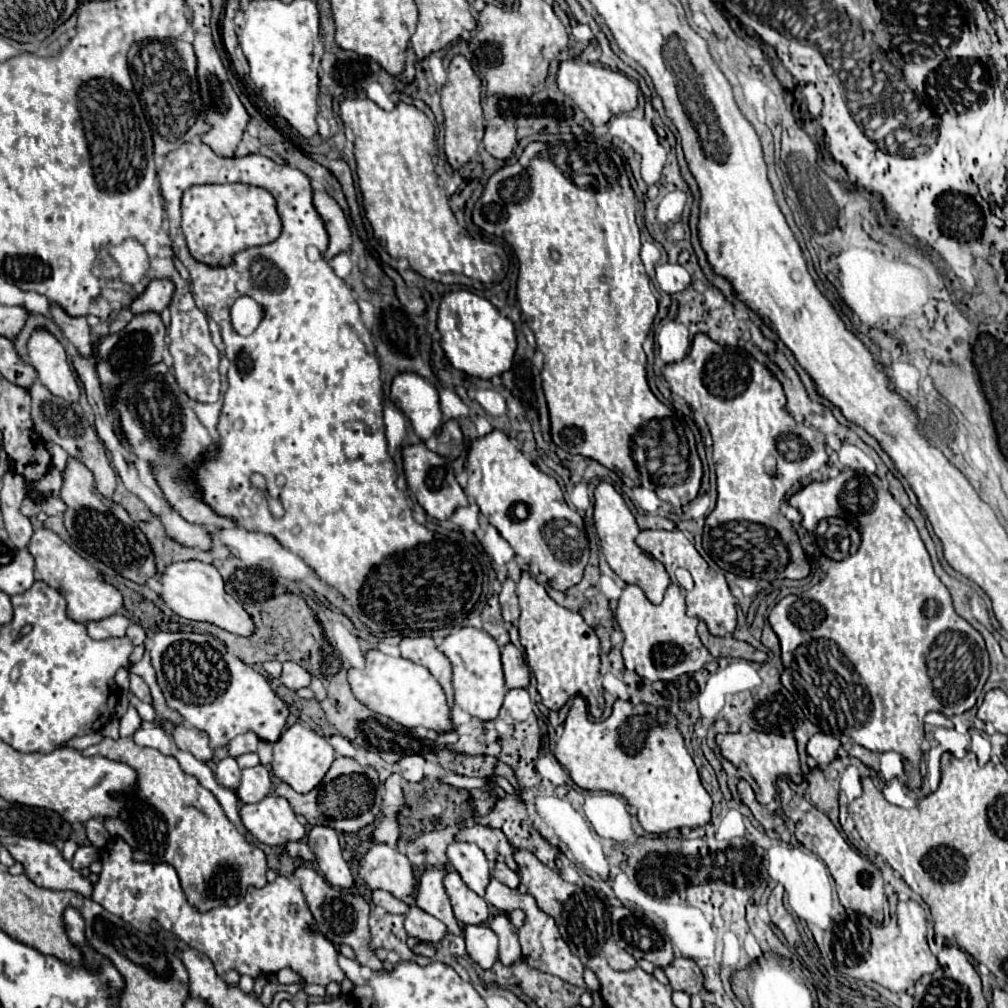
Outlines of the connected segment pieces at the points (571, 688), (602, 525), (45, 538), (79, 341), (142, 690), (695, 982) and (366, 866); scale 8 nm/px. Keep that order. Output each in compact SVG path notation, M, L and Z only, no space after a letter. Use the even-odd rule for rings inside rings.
M522 573L520 581L516 583L516 595L520 601L520 619L518 619L518 631L520 631L520 643L524 645L524 651L538 651L538 693L542 697L542 703L558 711L570 697L584 697L590 705L594 715L602 715L604 709L604 689L600 681L600 641L590 625L582 619L580 613L568 611L566 607L560 607L556 601L552 601L546 593L546 589L536 583L536 579L530 573ZM528 617L536 617L536 621L528 623Z
M600 483L594 489L594 525L596 525L598 537L600 537L602 553L608 561L608 565L612 567L612 571L618 577L622 577L622 581L638 585L652 603L660 603L666 587L670 585L670 577L662 563L654 563L654 559L634 543L640 529L636 525L632 511L624 503L622 495L610 483Z
M46 527L36 529L32 535L32 541L28 545L28 551L36 559L38 579L48 583L50 587L58 589L64 595L64 599L68 601L70 619L74 619L78 623L98 621L98 619L106 619L122 609L120 591L114 589L110 583L106 583L90 562L78 555L68 543L64 543L54 531L50 531Z
M52 305L52 317L56 325L62 329L66 339L80 351L82 357L92 357L92 337L90 327L86 323L86 317L70 317L60 305Z
M130 673L130 691L144 703L150 703L150 687L146 685L146 681L134 673Z
M674 959L668 967L664 967L664 973L670 981L670 987L674 991L684 991L686 995L694 995L702 989L704 977L700 967L692 959Z
M372 845L360 859L358 877L370 889L384 889L404 903L414 905L416 879L406 855L390 845Z

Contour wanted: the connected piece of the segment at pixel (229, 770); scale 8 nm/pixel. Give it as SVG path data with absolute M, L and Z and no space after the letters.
M226 757L218 763L216 767L216 781L226 787L226 789L232 789L236 791L238 785L240 785L240 767L236 763L234 757Z

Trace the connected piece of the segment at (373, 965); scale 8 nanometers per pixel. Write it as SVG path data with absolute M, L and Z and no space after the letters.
M298 867L294 871L296 881L306 897L306 903L316 919L316 931L322 933L326 939L330 939L334 945L350 945L356 953L356 961L360 965L366 965L374 971L382 971L382 961L370 951L370 929L368 929L368 903L360 895L352 895L344 889L336 889L326 879L308 867Z

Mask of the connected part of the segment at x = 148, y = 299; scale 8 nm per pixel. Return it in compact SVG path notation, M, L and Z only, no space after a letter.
M152 279L142 295L132 301L132 313L146 313L156 311L160 313L164 307L170 305L174 293L174 285L168 279Z

